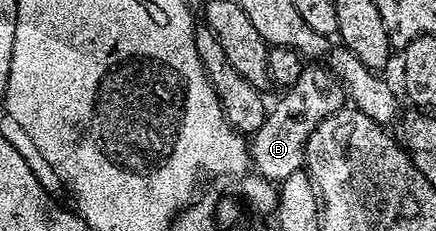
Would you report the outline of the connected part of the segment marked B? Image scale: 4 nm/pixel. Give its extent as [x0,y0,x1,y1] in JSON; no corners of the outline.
[250,65,346,183]

